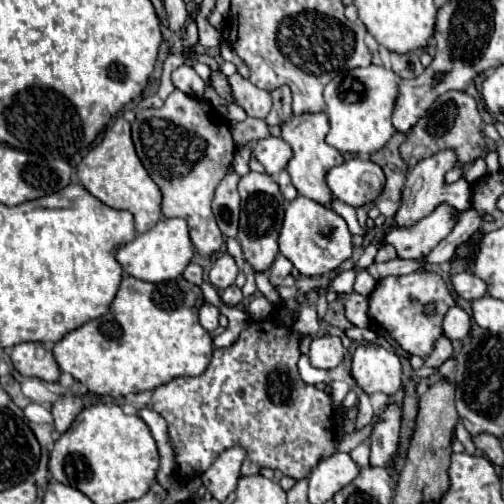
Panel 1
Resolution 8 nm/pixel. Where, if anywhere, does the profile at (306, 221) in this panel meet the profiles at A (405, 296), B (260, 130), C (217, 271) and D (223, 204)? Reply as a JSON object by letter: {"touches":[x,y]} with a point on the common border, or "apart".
{"A":"apart","B":"apart","C":"apart","D":"apart"}

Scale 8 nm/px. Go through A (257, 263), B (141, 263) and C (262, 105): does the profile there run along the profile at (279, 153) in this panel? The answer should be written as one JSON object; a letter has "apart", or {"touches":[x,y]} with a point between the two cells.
{"A":{"touches":[269,175]},"B":"apart","C":"apart"}

